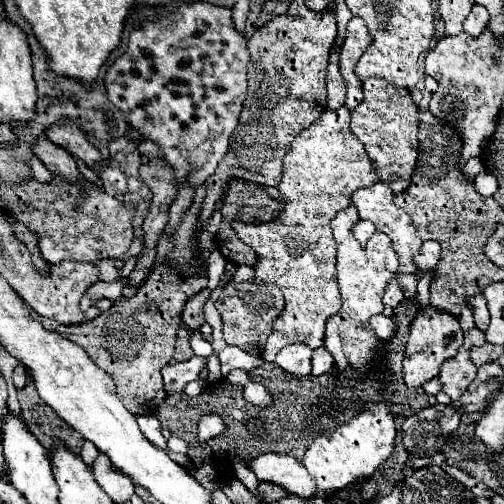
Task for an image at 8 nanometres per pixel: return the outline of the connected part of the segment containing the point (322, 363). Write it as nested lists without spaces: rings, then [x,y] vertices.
[[[319,347],[313,351],[313,369],[311,369],[313,375],[321,375],[321,373],[329,371],[331,365],[333,365],[333,357],[325,347]]]

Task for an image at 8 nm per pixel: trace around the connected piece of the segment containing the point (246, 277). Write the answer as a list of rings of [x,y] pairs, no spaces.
[[[239,265],[233,279],[223,287],[221,297],[215,305],[223,319],[223,335],[225,335],[227,345],[237,345],[243,351],[261,355],[261,347],[263,347],[265,339],[269,337],[271,323],[281,313],[283,295],[273,283],[265,283],[265,281],[257,279],[253,267]]]

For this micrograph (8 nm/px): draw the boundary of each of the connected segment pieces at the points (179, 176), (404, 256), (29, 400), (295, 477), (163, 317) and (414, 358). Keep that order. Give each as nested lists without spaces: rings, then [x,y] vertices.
[[[205,1],[181,3],[173,13],[157,21],[145,21],[141,29],[129,35],[127,51],[109,65],[105,75],[107,99],[115,105],[131,129],[161,147],[165,163],[173,169],[173,185],[177,191],[205,185],[215,167],[227,153],[229,135],[237,127],[239,111],[247,95],[247,69],[251,53],[247,39],[233,25],[233,9]]]
[[[379,181],[379,183],[373,183],[373,185],[369,185],[369,187],[361,187],[361,189],[353,191],[351,201],[353,201],[353,205],[357,207],[357,213],[359,213],[361,219],[371,221],[377,231],[383,231],[385,235],[389,235],[389,239],[391,239],[391,243],[393,243],[393,249],[395,249],[395,253],[399,255],[399,259],[409,263],[409,271],[417,271],[417,265],[413,263],[413,257],[415,257],[415,253],[421,249],[421,243],[423,243],[423,241],[421,241],[419,235],[415,233],[409,215],[407,215],[405,211],[401,211],[401,209],[395,207],[395,203],[393,203],[393,193],[389,191],[389,187],[385,187],[385,183],[381,183],[381,181]]]
[[[29,371],[27,373],[27,385],[23,389],[17,391],[19,403],[21,403],[21,417],[27,421],[29,431],[33,431],[33,435],[37,435],[39,443],[49,451],[51,443],[55,439],[63,439],[71,451],[79,453],[81,445],[85,439],[81,439],[81,435],[77,435],[77,431],[73,431],[73,427],[69,427],[69,423],[65,423],[37,393],[33,375]]]
[[[263,453],[249,461],[249,469],[257,475],[259,481],[275,483],[299,497],[311,497],[317,491],[315,479],[307,475],[305,465],[289,455]]]
[[[159,265],[159,281],[171,281],[171,287],[159,283],[145,283],[145,299],[151,293],[151,309],[147,301],[139,307],[137,301],[115,301],[111,307],[113,315],[99,315],[91,321],[77,323],[77,325],[59,325],[55,333],[63,335],[65,339],[81,345],[93,361],[105,369],[117,389],[123,405],[135,415],[151,415],[163,403],[165,389],[161,381],[161,367],[173,359],[175,335],[181,325],[181,311],[185,301],[207,287],[207,273],[201,277],[179,277],[167,265]]]
[[[427,305],[419,309],[415,319],[409,325],[409,337],[405,345],[405,357],[403,357],[403,381],[407,387],[421,387],[425,381],[439,375],[439,367],[445,359],[457,355],[459,347],[463,345],[463,329],[459,327],[459,321],[455,315]]]

